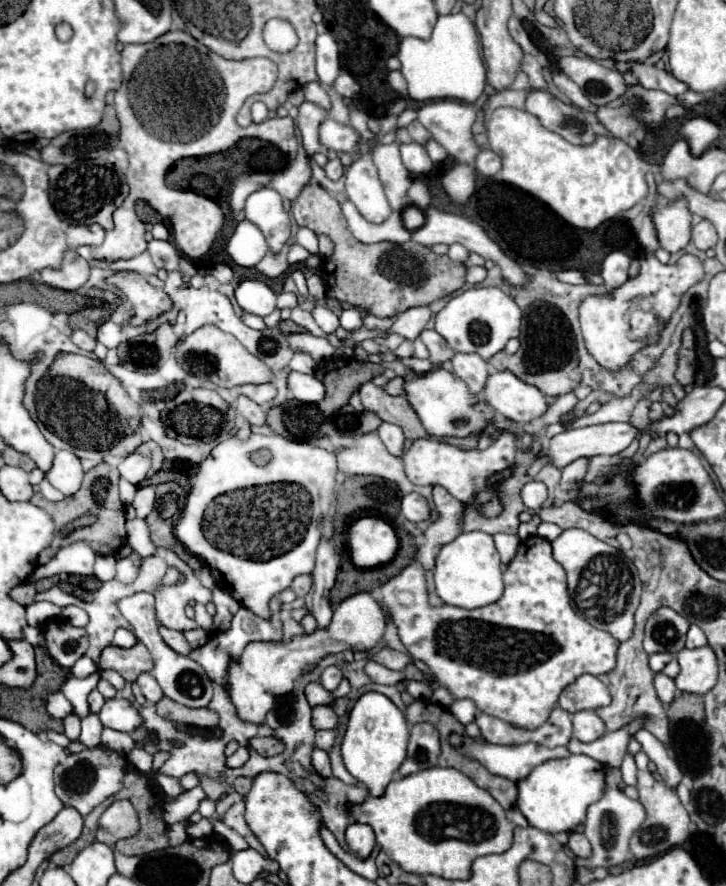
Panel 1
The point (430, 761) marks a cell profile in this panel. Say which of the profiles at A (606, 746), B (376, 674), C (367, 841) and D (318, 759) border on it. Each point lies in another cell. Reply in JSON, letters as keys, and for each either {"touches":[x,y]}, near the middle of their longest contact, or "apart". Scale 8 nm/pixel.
{"A":"apart","B":"apart","C":"apart","D":"apart"}

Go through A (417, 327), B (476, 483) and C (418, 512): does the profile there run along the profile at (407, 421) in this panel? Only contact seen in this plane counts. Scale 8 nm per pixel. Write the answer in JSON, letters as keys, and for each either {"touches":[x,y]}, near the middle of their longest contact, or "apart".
{"A":"apart","B":{"touches":[419,439]},"C":"apart"}

